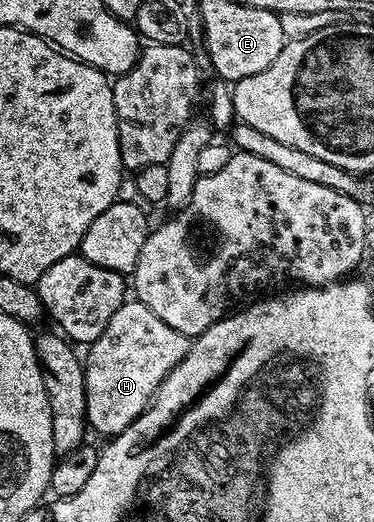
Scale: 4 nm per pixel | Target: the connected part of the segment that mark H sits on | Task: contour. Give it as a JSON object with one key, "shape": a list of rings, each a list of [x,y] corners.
{"shape":[[[127,299],[108,319],[108,327],[104,327],[100,339],[89,345],[90,354],[84,357],[87,426],[103,433],[106,439],[125,431],[146,412],[167,375],[184,360],[190,342],[191,338],[168,327],[143,301]]]}

